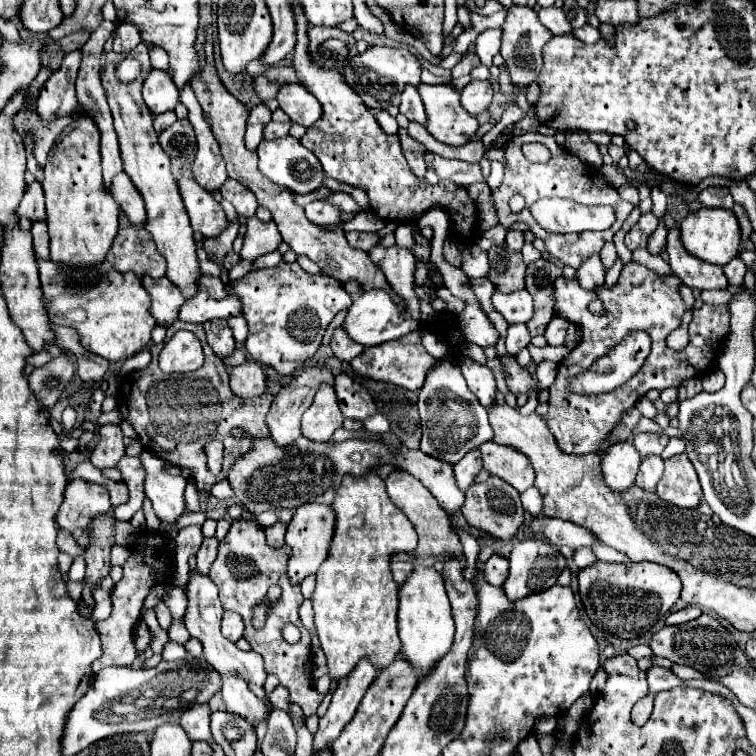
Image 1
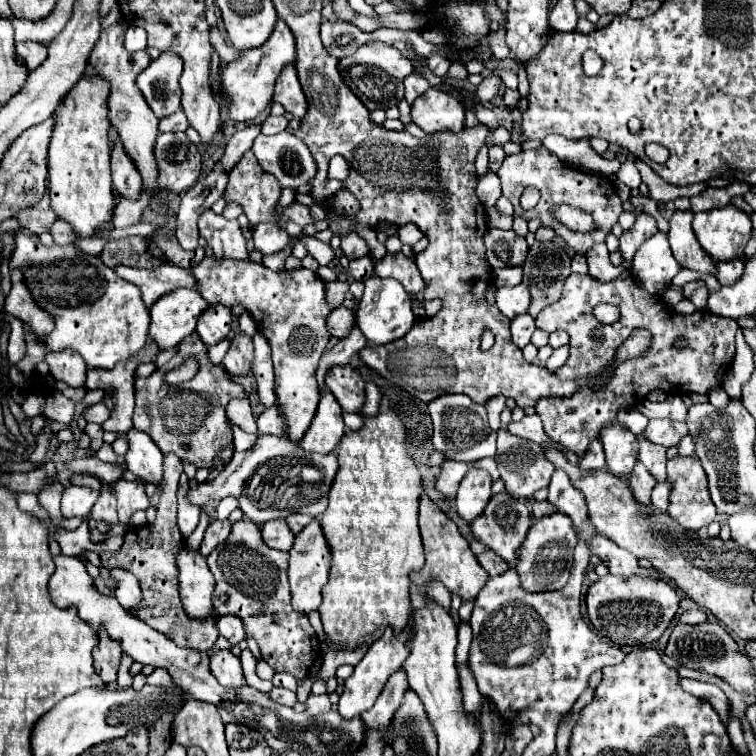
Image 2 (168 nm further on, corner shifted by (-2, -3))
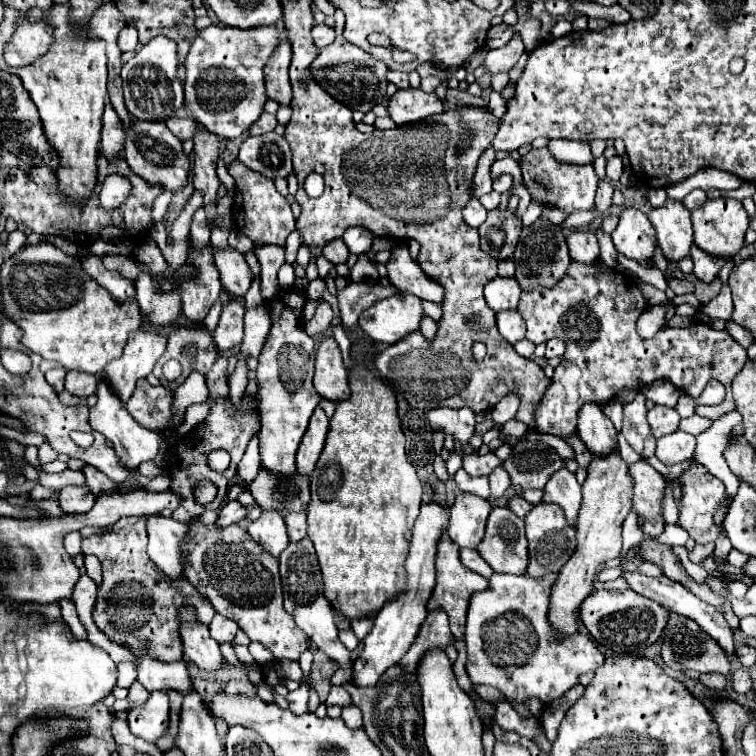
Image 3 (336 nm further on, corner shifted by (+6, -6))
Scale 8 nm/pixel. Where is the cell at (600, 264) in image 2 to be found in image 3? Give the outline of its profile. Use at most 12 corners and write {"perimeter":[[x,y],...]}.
{"perimeter":[[572,232],[566,238],[574,262],[594,264],[594,232]]}

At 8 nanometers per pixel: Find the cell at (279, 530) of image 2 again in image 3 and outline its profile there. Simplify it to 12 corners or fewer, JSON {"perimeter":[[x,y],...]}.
{"perimeter":[[262,512],[248,534],[272,556],[288,546],[278,512]]}

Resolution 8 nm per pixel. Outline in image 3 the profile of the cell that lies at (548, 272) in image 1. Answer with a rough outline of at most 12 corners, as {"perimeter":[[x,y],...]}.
{"perimeter":[[546,220],[514,252],[522,290],[556,286],[570,266],[564,232]]}

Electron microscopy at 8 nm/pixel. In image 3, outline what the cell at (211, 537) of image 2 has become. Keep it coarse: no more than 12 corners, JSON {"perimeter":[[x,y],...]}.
{"perimeter":[[226,502],[218,512],[216,526],[242,522],[246,508],[240,502]]}

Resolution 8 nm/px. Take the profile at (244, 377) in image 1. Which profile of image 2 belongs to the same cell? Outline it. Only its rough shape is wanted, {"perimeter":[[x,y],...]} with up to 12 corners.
{"perimeter":[[234,335],[222,365],[234,377],[248,375],[252,337]]}

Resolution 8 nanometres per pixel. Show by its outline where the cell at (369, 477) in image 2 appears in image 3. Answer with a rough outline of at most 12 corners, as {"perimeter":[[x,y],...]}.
{"perimeter":[[352,344],[308,538],[346,620],[406,586],[422,482]]}

